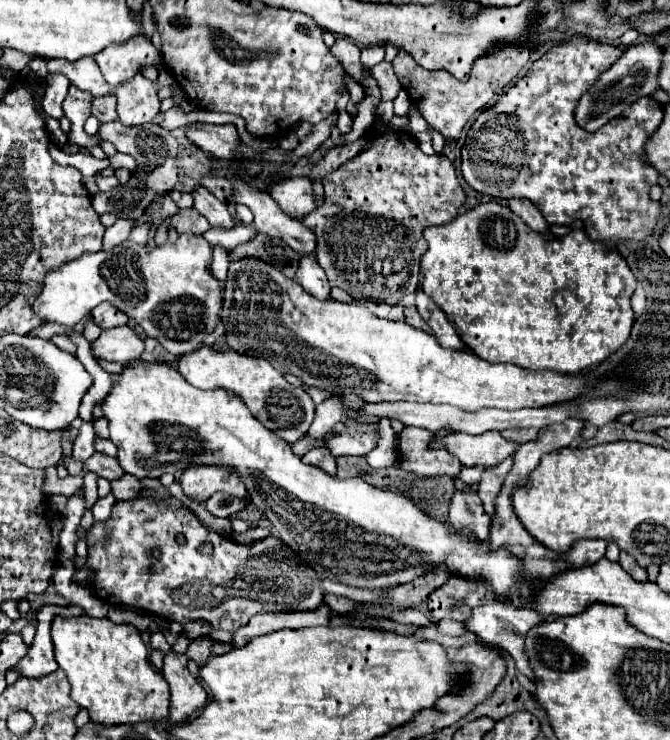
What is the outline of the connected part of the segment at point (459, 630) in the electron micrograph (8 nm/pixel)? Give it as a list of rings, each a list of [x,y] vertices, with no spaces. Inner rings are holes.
[[[449,619],[441,620],[436,627],[442,634],[452,637],[460,637],[469,632],[462,623]]]

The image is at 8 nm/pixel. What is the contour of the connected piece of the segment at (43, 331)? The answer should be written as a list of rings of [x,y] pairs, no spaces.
[[[49,322],[37,326],[37,336],[39,336],[39,338],[47,338],[47,340],[49,340],[49,338],[55,334],[67,334],[67,330],[61,325]]]

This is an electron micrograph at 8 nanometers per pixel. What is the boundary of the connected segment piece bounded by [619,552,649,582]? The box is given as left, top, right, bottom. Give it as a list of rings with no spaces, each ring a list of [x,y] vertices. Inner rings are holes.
[[[621,552],[619,564],[621,564],[621,566],[625,568],[625,572],[629,572],[635,580],[639,580],[639,582],[647,582],[647,580],[649,580],[649,578],[647,578],[647,570],[641,568],[641,566],[633,560],[633,556],[629,556],[627,552]]]

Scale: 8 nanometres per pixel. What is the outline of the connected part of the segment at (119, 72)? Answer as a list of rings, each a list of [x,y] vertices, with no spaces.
[[[137,36],[127,40],[123,46],[105,48],[95,56],[95,62],[103,74],[103,78],[111,86],[119,86],[121,82],[131,80],[145,66],[157,66],[161,62],[161,52],[147,40],[145,36]]]

